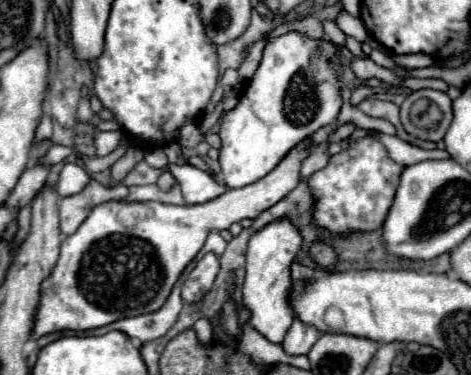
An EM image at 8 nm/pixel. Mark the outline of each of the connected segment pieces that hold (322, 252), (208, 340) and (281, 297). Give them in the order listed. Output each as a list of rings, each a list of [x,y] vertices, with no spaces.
[[[316,244],[310,248],[310,256],[320,264],[320,266],[332,266],[336,262],[336,252],[328,244]]]
[[[200,318],[194,324],[194,330],[196,330],[196,336],[198,336],[202,346],[210,346],[214,342],[214,338],[212,338],[212,322],[208,322],[206,318]]]
[[[278,220],[256,232],[248,242],[246,252],[246,280],[242,288],[242,308],[250,312],[248,324],[266,340],[280,344],[294,322],[294,312],[288,304],[288,294],[294,286],[290,278],[290,264],[300,250],[302,238],[288,220]]]

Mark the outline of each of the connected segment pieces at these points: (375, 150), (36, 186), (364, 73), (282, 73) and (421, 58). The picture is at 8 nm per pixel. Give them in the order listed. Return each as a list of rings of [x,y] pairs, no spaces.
[[[364,136],[360,140],[354,140],[342,152],[334,154],[330,158],[330,164],[326,168],[322,168],[322,172],[314,172],[314,176],[310,176],[306,180],[310,184],[312,196],[316,198],[314,208],[312,208],[312,222],[318,228],[328,230],[332,236],[346,236],[346,234],[356,232],[356,230],[358,232],[374,232],[374,230],[382,228],[382,224],[390,212],[390,206],[394,202],[402,170],[404,170],[404,166],[394,162],[388,156],[388,150],[384,148],[384,144],[378,138]]]
[[[36,164],[32,168],[26,168],[16,184],[16,188],[10,192],[6,204],[12,208],[22,208],[26,206],[44,186],[50,174],[50,166],[46,164]]]
[[[354,56],[350,66],[352,66],[352,72],[354,72],[358,78],[378,78],[378,80],[390,84],[390,86],[402,86],[402,82],[404,82],[404,80],[402,80],[400,76],[396,76],[392,70],[386,70],[386,68],[374,64],[370,58],[358,58],[358,56]]]
[[[288,32],[266,44],[262,62],[248,82],[238,106],[226,112],[220,124],[220,172],[228,188],[242,188],[272,172],[300,140],[336,120],[342,98],[336,90],[336,72],[328,66],[336,46]]]
[[[406,54],[406,56],[392,56],[400,66],[404,66],[404,68],[410,68],[410,70],[414,70],[414,68],[426,68],[426,66],[432,66],[434,64],[434,58],[432,56],[428,56],[428,54]]]

